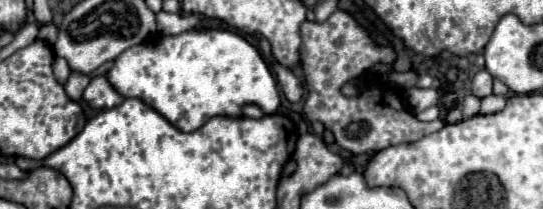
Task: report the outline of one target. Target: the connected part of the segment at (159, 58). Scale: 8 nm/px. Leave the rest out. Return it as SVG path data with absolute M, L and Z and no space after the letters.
M193 28L177 36L155 34L147 42L125 50L107 72L107 80L121 96L143 100L183 132L201 128L213 116L241 116L245 104L257 104L265 114L275 114L281 104L277 82L259 50L241 34L221 28Z

